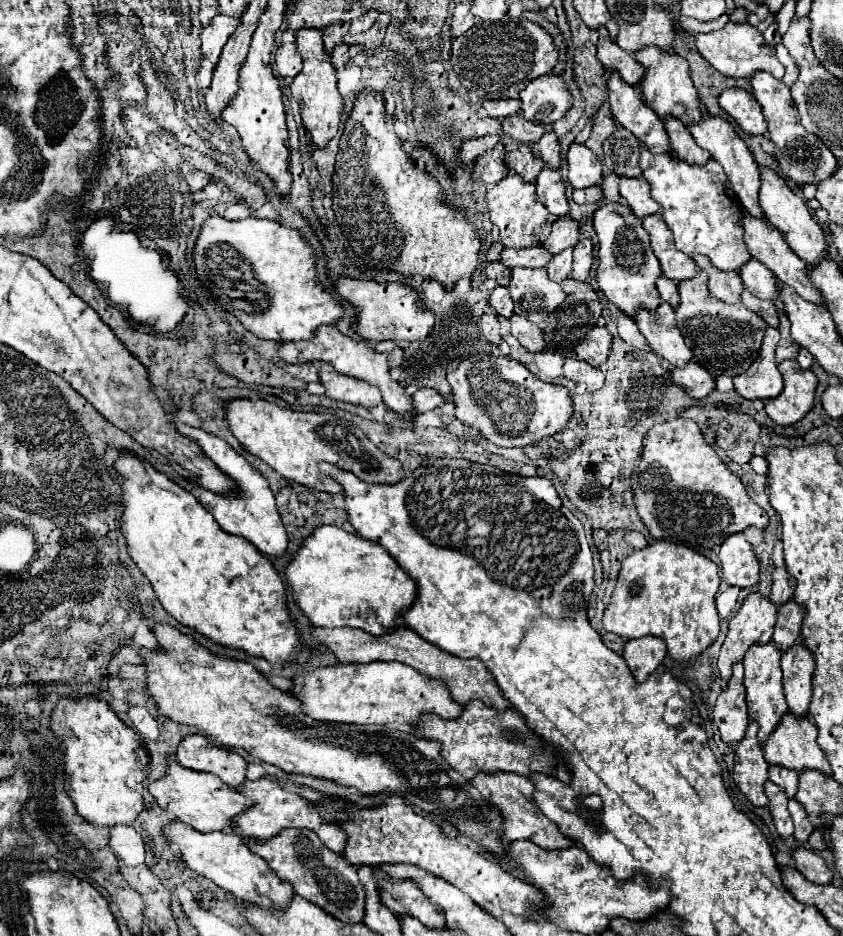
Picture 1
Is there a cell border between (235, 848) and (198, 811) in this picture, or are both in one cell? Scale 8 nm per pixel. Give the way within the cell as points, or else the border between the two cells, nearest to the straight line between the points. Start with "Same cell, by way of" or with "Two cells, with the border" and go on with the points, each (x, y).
Two cells, with the border (173, 819), (182, 821), (185, 825), (201, 833), (212, 833), (213, 831), (232, 832)

